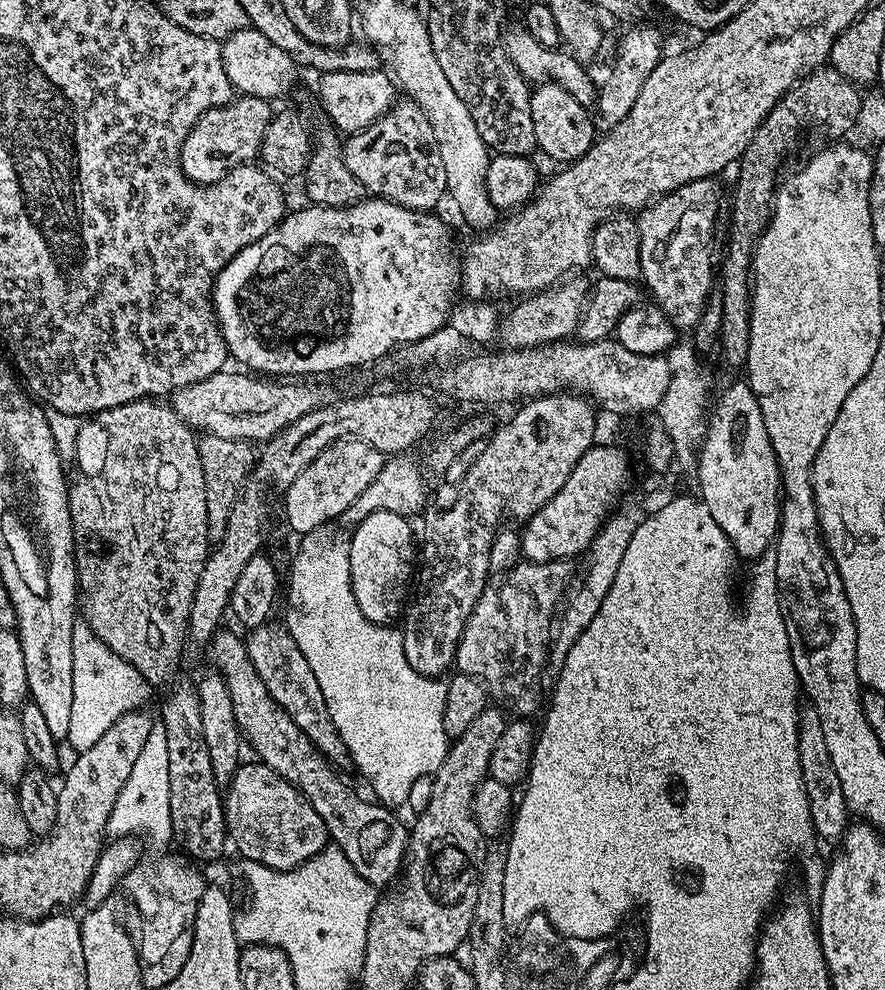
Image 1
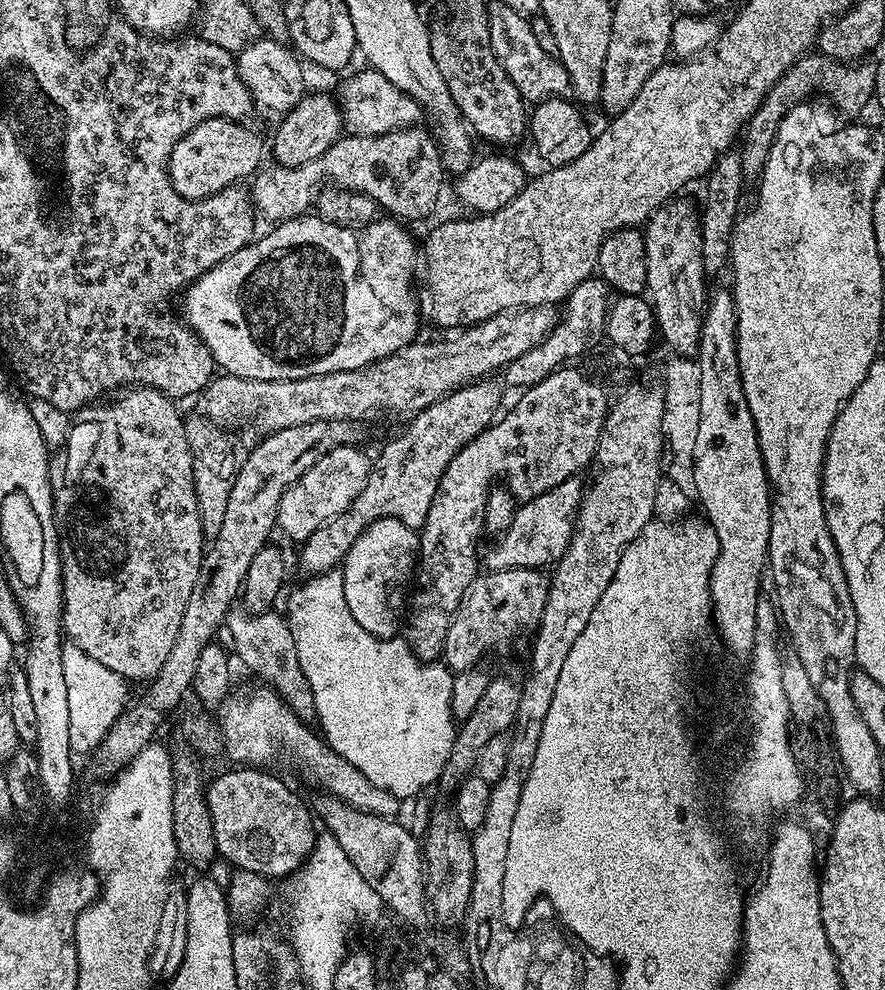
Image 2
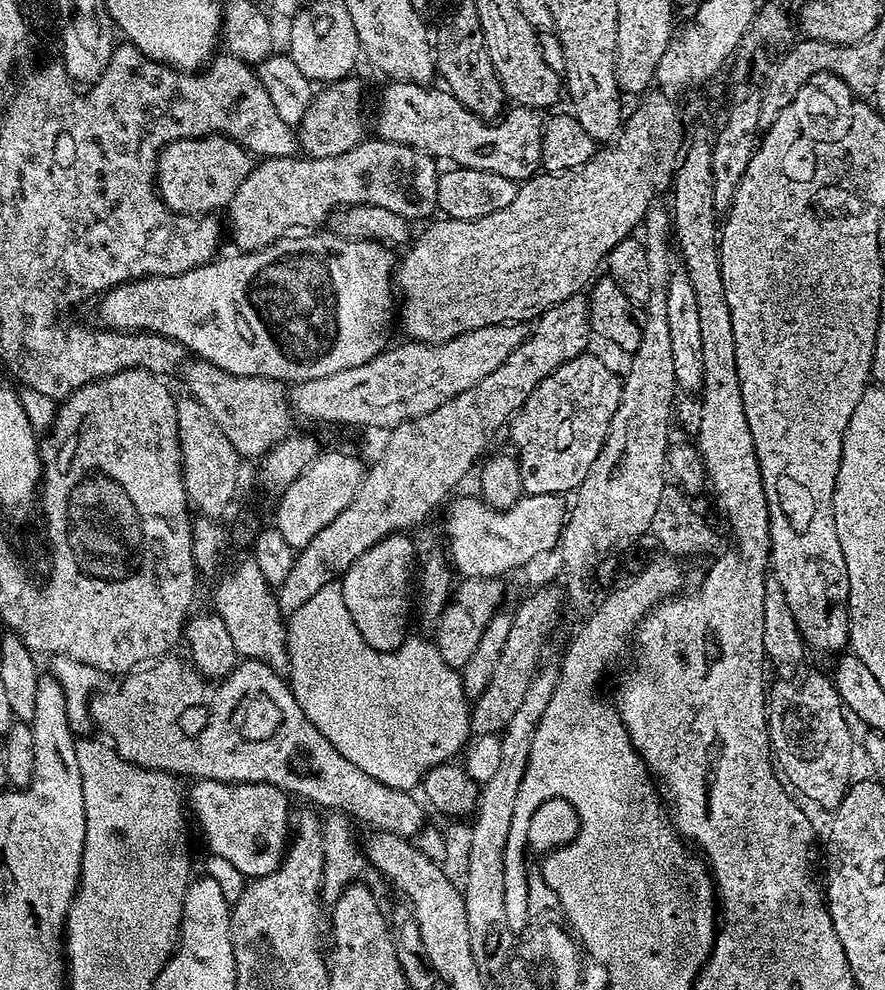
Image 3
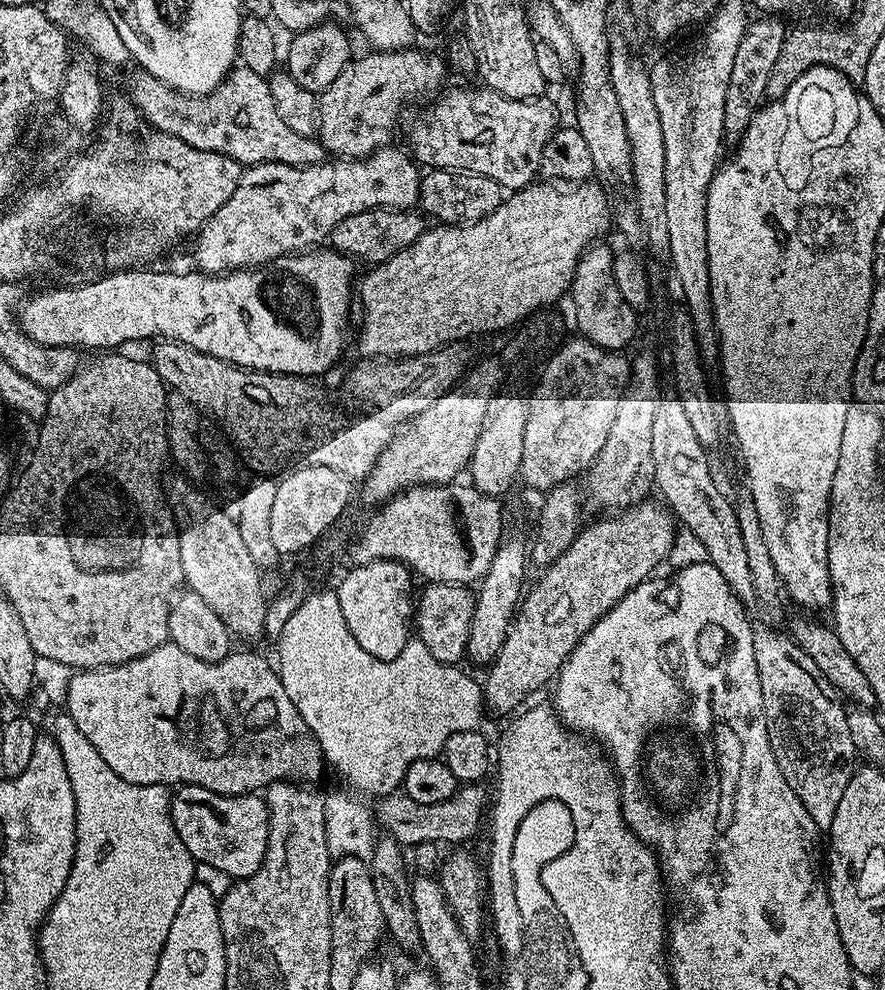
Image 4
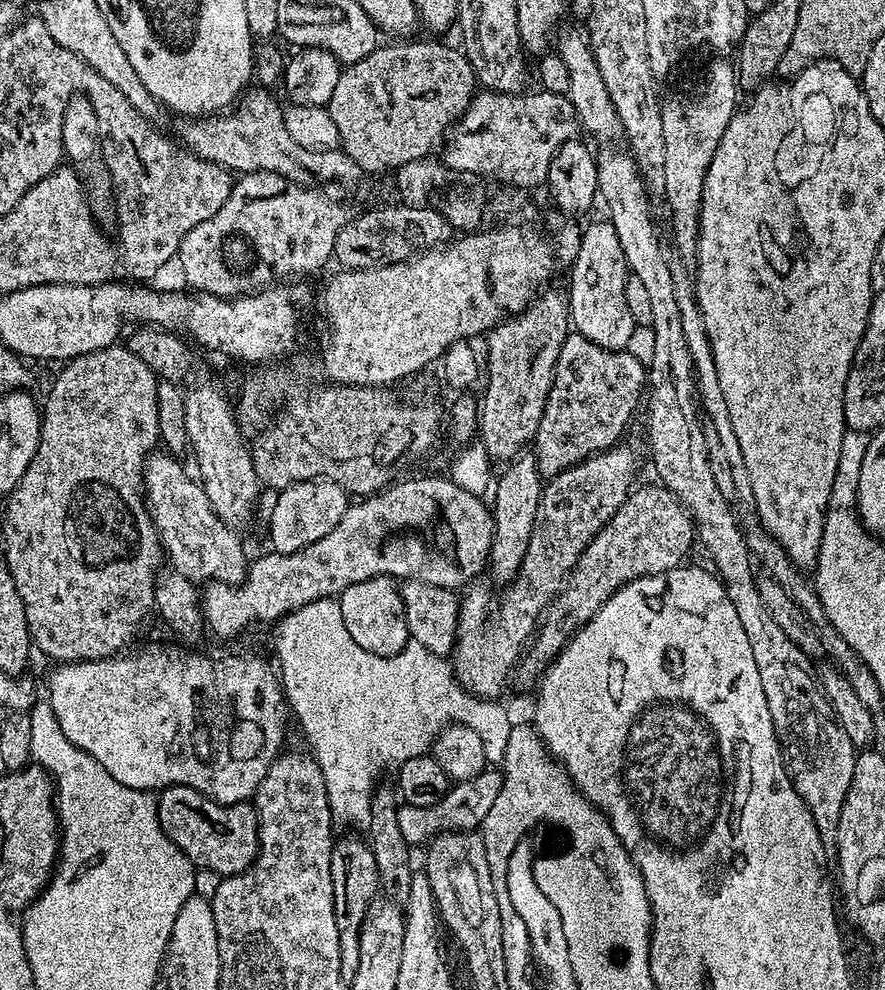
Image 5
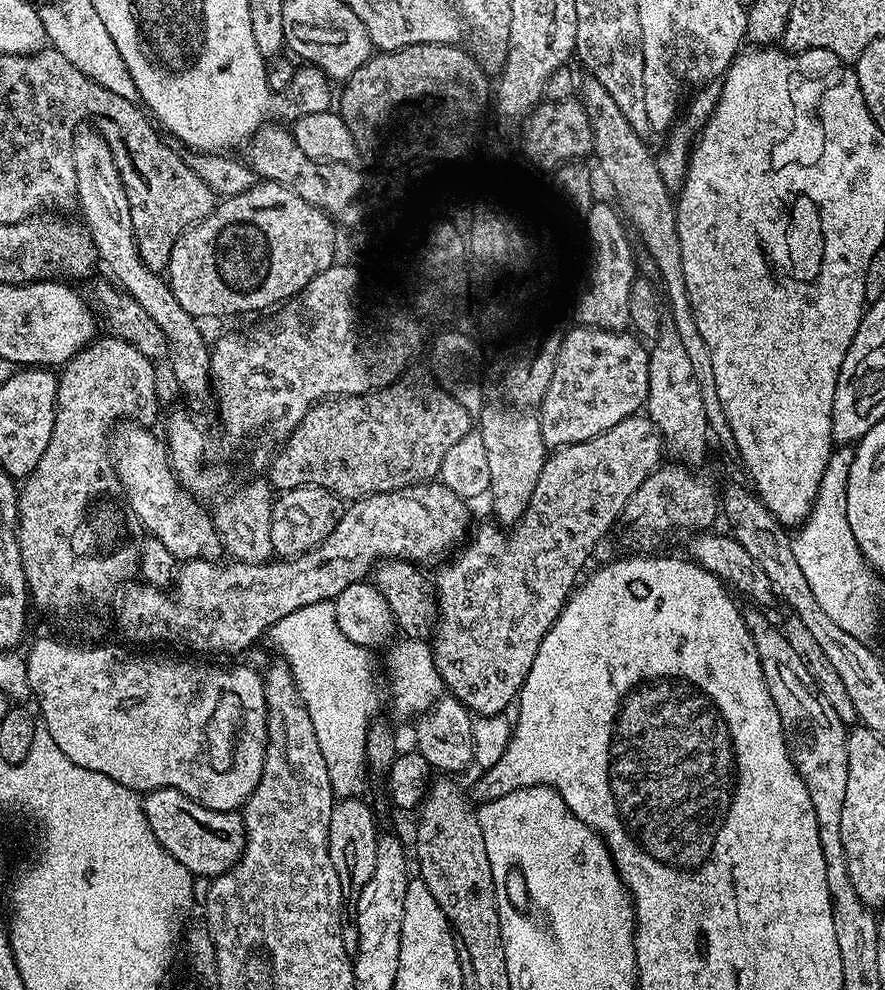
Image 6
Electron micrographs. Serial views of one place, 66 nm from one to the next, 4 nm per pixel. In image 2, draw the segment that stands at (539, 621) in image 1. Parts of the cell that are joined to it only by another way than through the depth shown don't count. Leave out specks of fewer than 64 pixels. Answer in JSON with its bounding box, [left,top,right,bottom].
[443,568,549,673]

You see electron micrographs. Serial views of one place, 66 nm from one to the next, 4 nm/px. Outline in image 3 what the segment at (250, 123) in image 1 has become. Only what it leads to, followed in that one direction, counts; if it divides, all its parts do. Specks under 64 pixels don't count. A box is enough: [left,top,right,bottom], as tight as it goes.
[156,134,253,216]

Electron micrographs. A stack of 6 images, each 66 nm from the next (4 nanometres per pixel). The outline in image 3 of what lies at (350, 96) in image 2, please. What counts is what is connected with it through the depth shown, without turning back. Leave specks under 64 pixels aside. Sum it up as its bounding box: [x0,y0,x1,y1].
[375,80,542,182]

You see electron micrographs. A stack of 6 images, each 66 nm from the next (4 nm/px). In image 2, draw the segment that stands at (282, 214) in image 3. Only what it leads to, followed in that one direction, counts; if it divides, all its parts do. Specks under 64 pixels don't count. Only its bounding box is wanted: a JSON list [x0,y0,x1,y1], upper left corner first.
[250,126,446,222]

